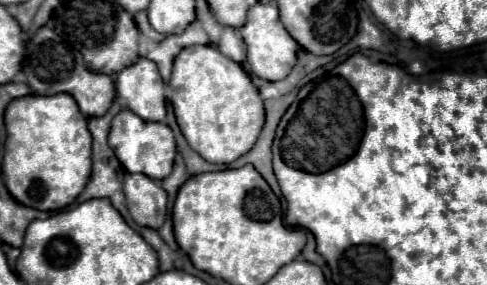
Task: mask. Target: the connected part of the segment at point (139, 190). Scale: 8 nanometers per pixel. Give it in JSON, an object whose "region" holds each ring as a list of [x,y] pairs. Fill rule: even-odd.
{"region":[[[127,174],[123,182],[127,208],[139,226],[161,228],[167,216],[167,194],[159,182],[145,174]]]}

